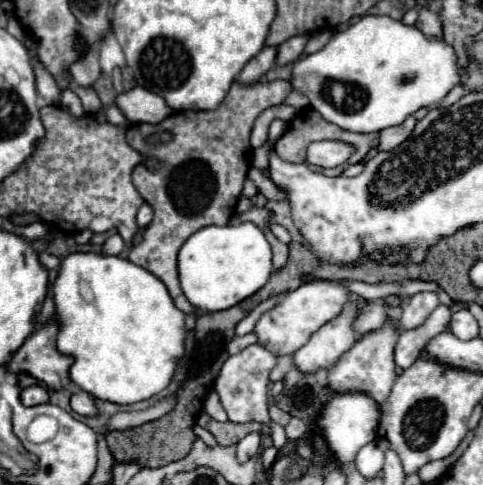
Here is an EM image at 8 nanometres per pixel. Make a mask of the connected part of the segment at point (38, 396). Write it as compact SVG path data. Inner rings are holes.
M31 385L27 389L23 389L21 393L21 401L23 405L31 407L31 405L39 405L39 403L47 403L49 401L49 391L41 385Z

